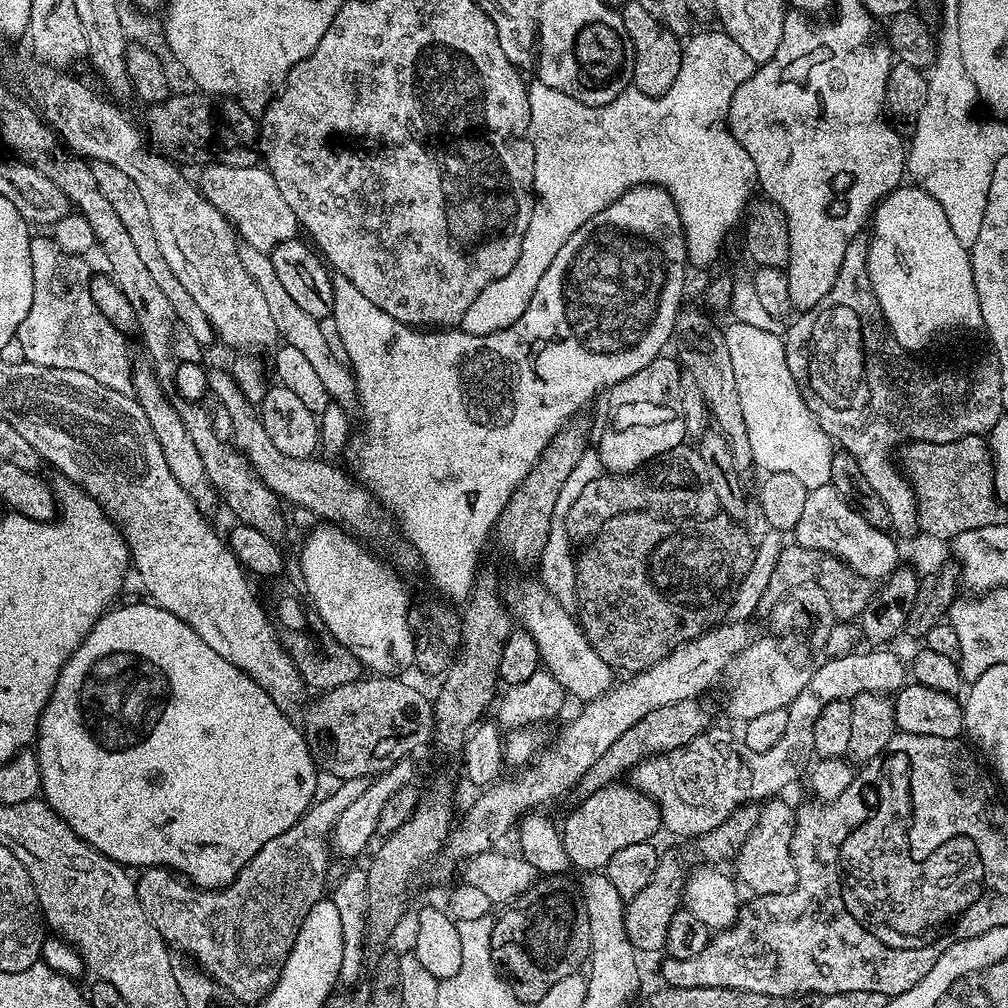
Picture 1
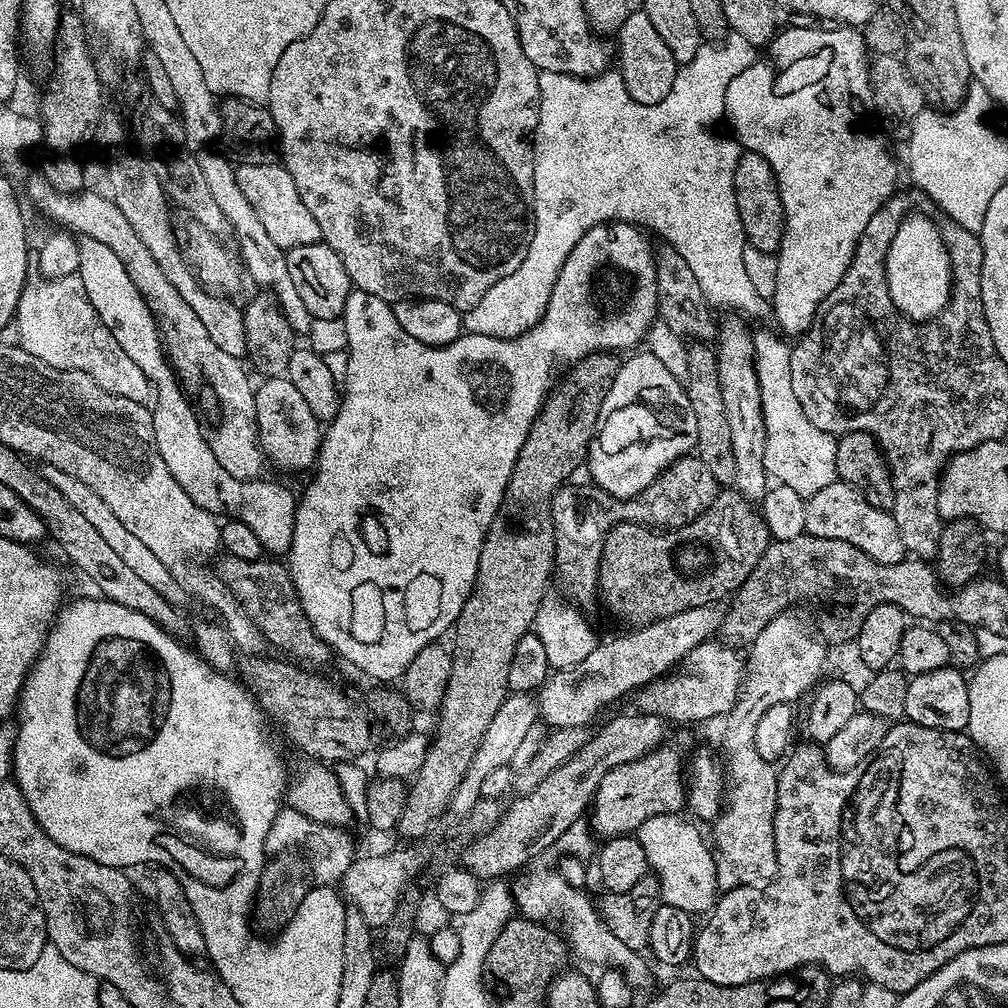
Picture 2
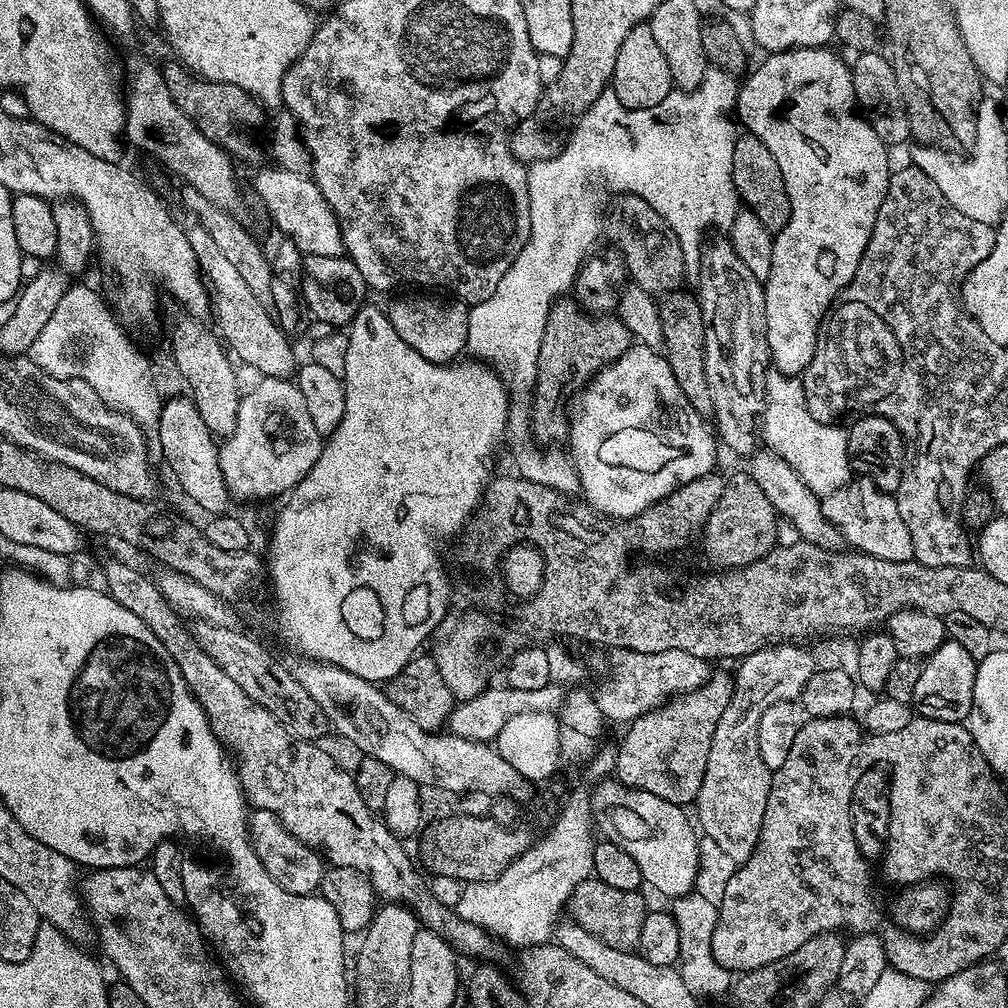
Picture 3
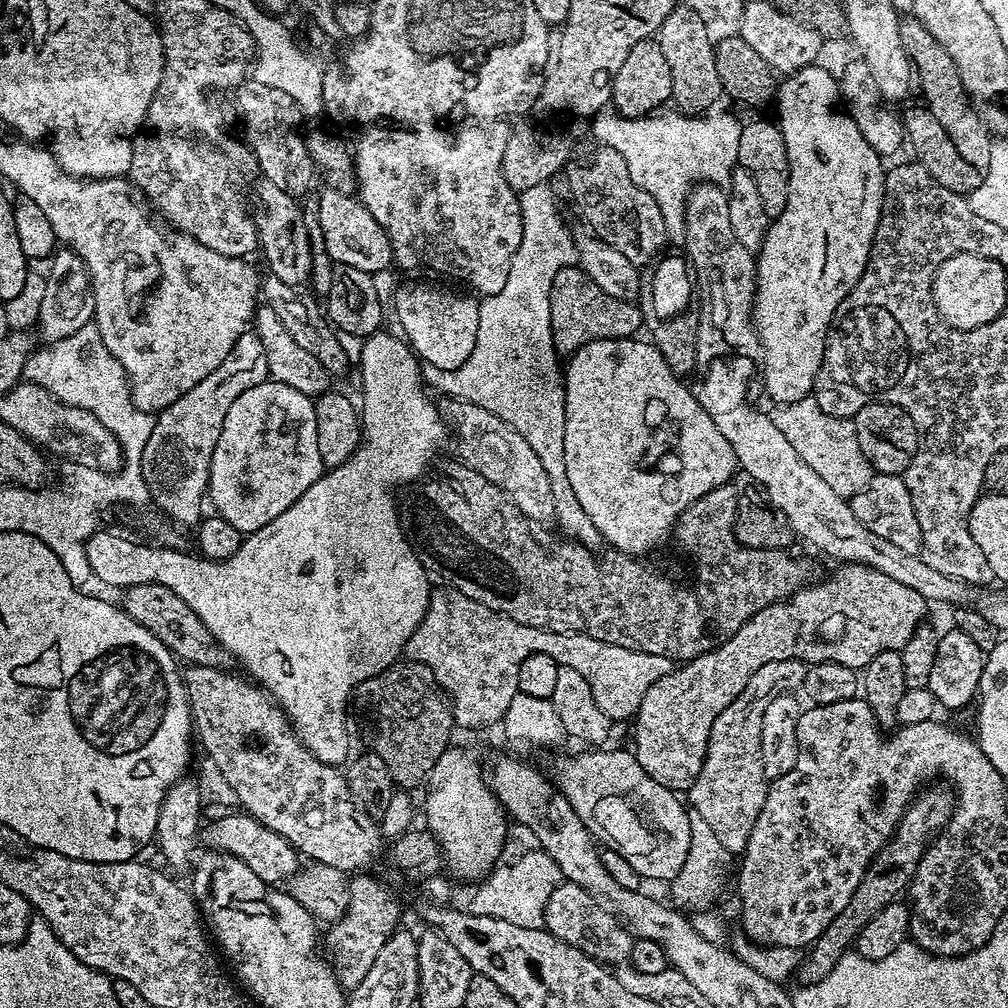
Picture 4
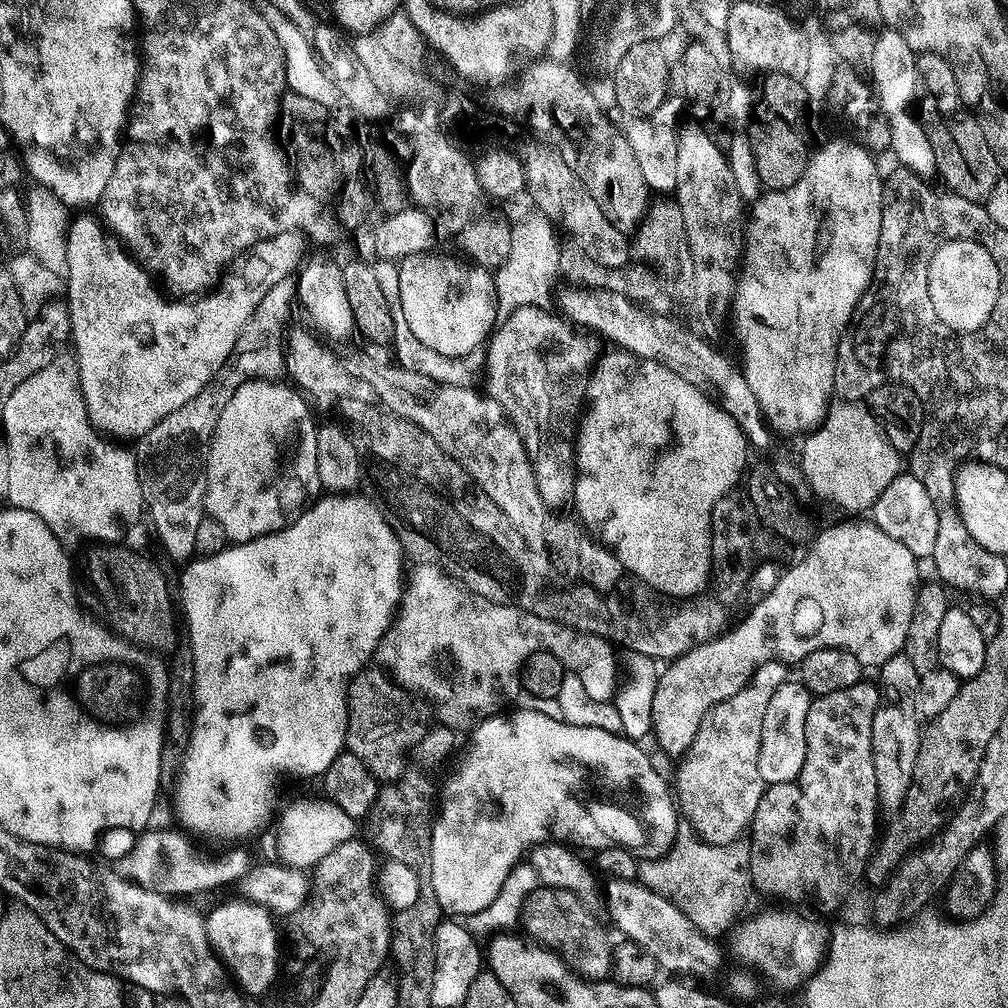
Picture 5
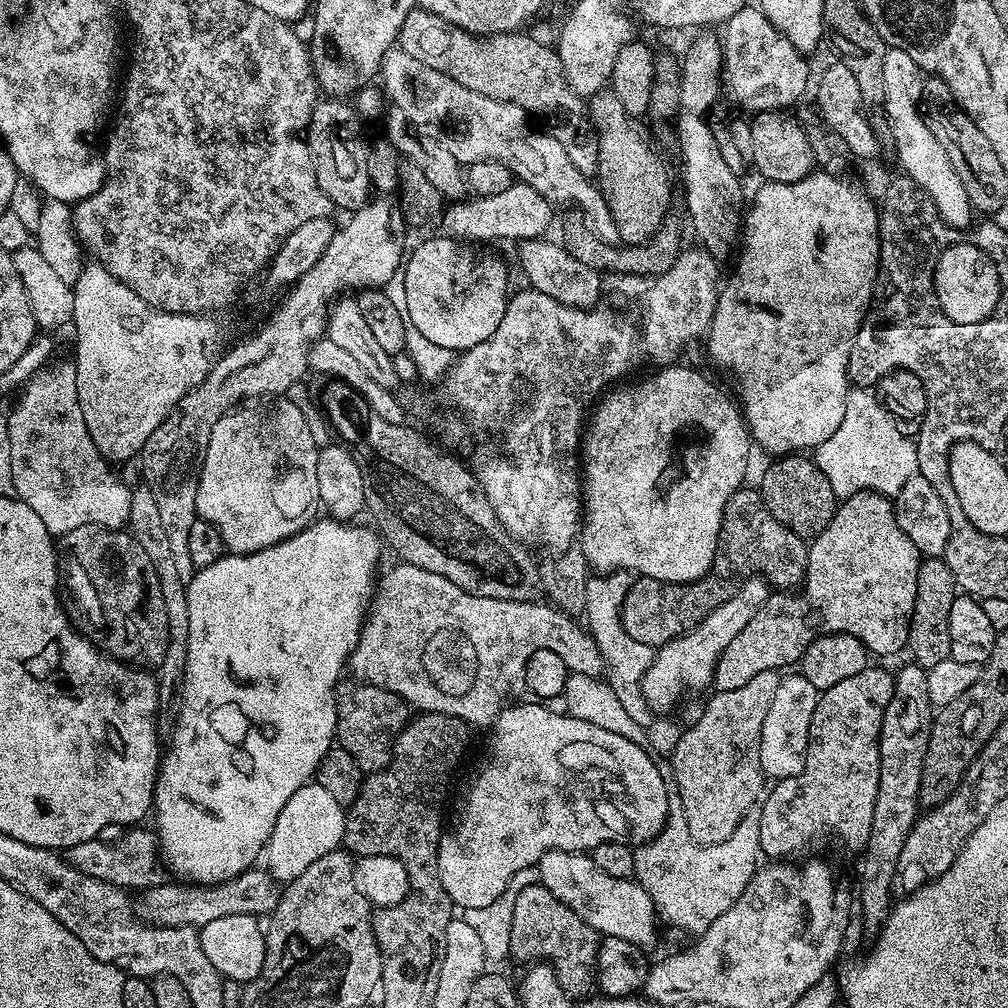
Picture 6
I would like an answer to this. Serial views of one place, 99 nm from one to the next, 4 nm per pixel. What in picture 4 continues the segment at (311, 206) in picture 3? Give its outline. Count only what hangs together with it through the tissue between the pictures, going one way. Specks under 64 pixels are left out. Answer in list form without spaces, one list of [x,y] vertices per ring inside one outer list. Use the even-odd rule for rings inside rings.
[[[340,192],[337,196],[324,196],[320,200],[320,232],[324,235],[324,248],[336,264],[354,266],[363,272],[381,272],[393,263],[392,243],[378,226],[378,222],[364,208],[355,195]]]

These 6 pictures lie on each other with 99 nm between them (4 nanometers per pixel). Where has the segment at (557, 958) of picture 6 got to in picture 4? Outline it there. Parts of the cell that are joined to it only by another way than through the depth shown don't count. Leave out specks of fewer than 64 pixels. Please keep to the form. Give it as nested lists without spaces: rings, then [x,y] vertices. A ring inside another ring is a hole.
[[[561,882],[550,894],[544,910],[544,927],[562,942],[582,950],[592,960],[605,966],[628,964],[632,941],[631,932],[620,923],[613,912],[608,911],[600,901],[595,900],[582,886]]]

